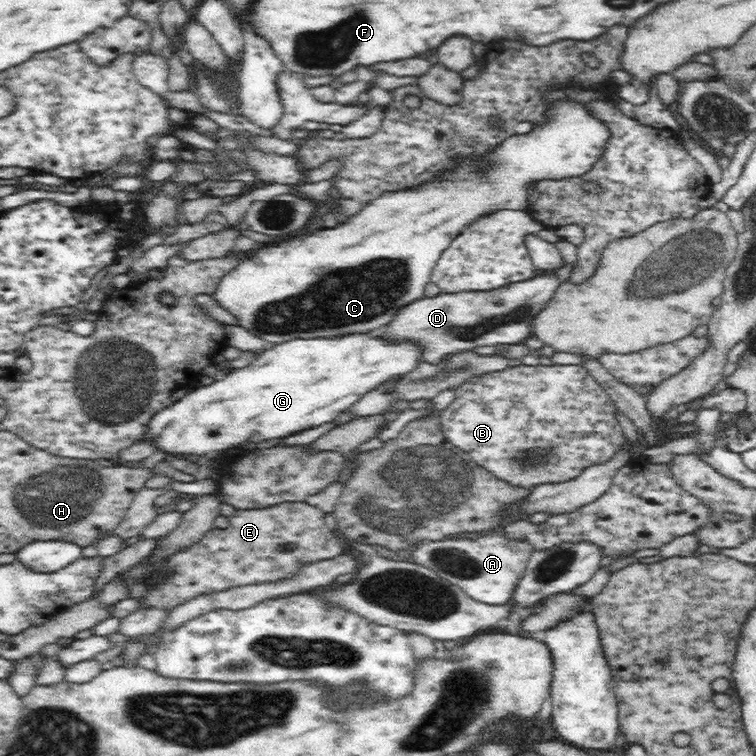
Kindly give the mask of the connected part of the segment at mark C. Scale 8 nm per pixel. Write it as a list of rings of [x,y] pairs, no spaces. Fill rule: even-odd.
[[[567,99],[566,102],[558,102],[558,106],[553,107],[553,113],[549,115],[549,120],[544,127],[536,127],[532,129],[532,132],[530,134],[524,134],[524,135],[519,135],[516,134],[514,135],[514,138],[508,138],[502,146],[498,146],[498,150],[494,150],[494,153],[489,154],[490,161],[492,161],[492,166],[490,166],[490,170],[486,173],[479,172],[477,170],[477,166],[475,166],[475,162],[471,160],[471,158],[460,158],[458,160],[456,170],[454,172],[450,172],[449,174],[444,174],[442,178],[436,178],[436,180],[431,181],[429,184],[420,186],[416,189],[411,189],[411,190],[400,190],[400,192],[394,192],[394,193],[384,193],[381,194],[380,197],[376,197],[376,200],[373,200],[368,204],[368,206],[364,206],[358,214],[354,214],[350,220],[347,220],[344,222],[344,224],[337,225],[336,227],[332,228],[322,228],[319,229],[315,232],[306,232],[304,234],[301,234],[300,236],[293,236],[291,235],[290,237],[285,237],[284,239],[280,240],[279,242],[274,242],[273,244],[264,244],[259,246],[255,251],[251,251],[250,253],[247,253],[247,258],[246,261],[242,262],[241,266],[238,266],[237,269],[235,269],[233,272],[230,272],[230,275],[226,275],[221,282],[221,285],[218,286],[218,290],[214,295],[214,299],[218,299],[222,305],[224,305],[224,309],[230,310],[230,313],[236,315],[236,319],[240,321],[240,326],[244,327],[246,330],[256,334],[256,336],[262,338],[262,340],[266,340],[266,342],[272,342],[273,344],[282,344],[282,342],[288,342],[294,339],[309,339],[309,338],[314,338],[314,337],[333,337],[334,335],[343,335],[343,334],[352,334],[352,333],[368,333],[370,330],[376,330],[376,328],[384,328],[386,324],[390,324],[394,320],[394,317],[396,317],[396,314],[404,308],[404,306],[408,306],[409,304],[412,304],[412,302],[416,302],[416,300],[422,300],[424,298],[424,290],[426,290],[426,284],[431,281],[431,274],[433,272],[433,269],[436,266],[436,261],[440,258],[440,255],[444,250],[447,249],[447,246],[450,244],[451,239],[455,237],[455,235],[460,234],[460,232],[463,230],[464,227],[468,226],[469,224],[472,224],[476,219],[480,218],[482,214],[486,214],[487,211],[493,211],[493,212],[498,212],[500,209],[508,209],[508,210],[526,210],[527,208],[527,194],[529,192],[528,189],[528,184],[530,182],[538,182],[540,179],[561,179],[564,177],[571,177],[571,176],[578,176],[578,175],[583,175],[587,170],[590,170],[590,167],[594,162],[597,161],[597,158],[603,151],[603,144],[606,142],[607,136],[608,136],[608,131],[606,126],[602,124],[602,122],[598,121],[595,119],[595,117],[592,117],[580,104],[570,104],[570,102],[581,102],[581,101],[574,101],[574,99],[570,100]]]

